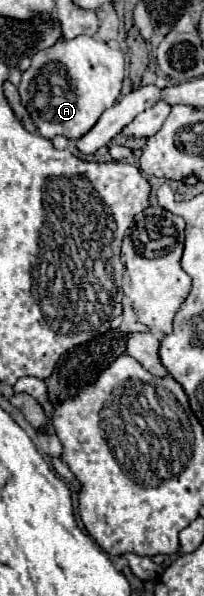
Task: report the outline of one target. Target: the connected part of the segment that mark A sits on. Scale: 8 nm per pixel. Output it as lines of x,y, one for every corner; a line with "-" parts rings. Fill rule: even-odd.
76,36
38,52
32,58
32,66
22,74
18,90
24,108
44,138
52,140
54,136
64,136
68,140
78,140
90,132
102,112
118,100
122,82
122,50
92,36

